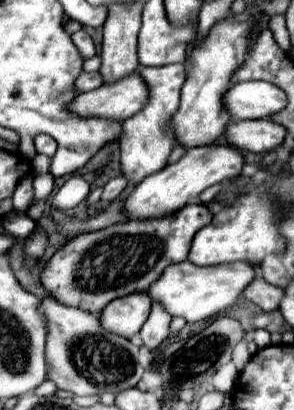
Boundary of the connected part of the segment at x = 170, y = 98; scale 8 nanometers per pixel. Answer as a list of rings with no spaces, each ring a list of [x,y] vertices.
[[[174,63],[166,67],[146,67],[146,69],[138,67],[138,73],[150,87],[150,101],[140,113],[124,121],[124,133],[120,137],[122,175],[132,183],[132,189],[138,187],[138,183],[144,177],[158,173],[168,165],[168,157],[172,153],[172,147],[176,145],[176,135],[172,135],[170,121],[172,115],[178,111],[180,89],[186,79],[186,69],[182,63]]]

